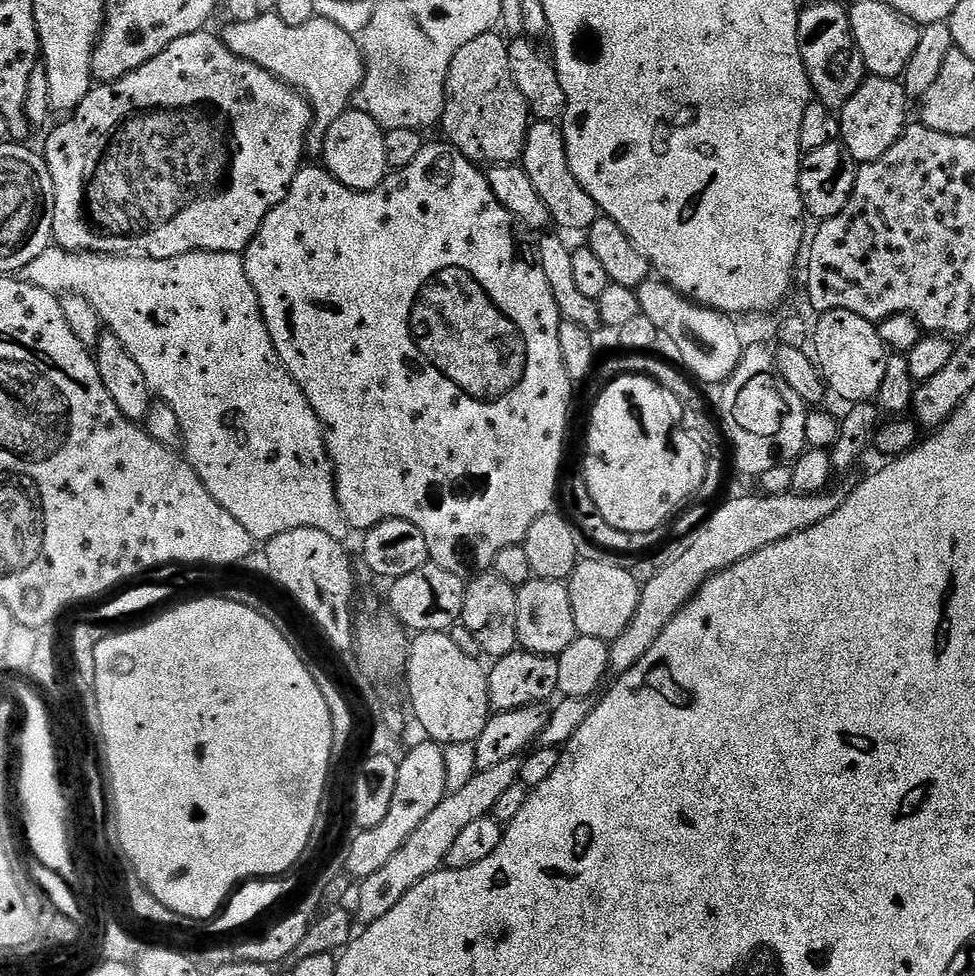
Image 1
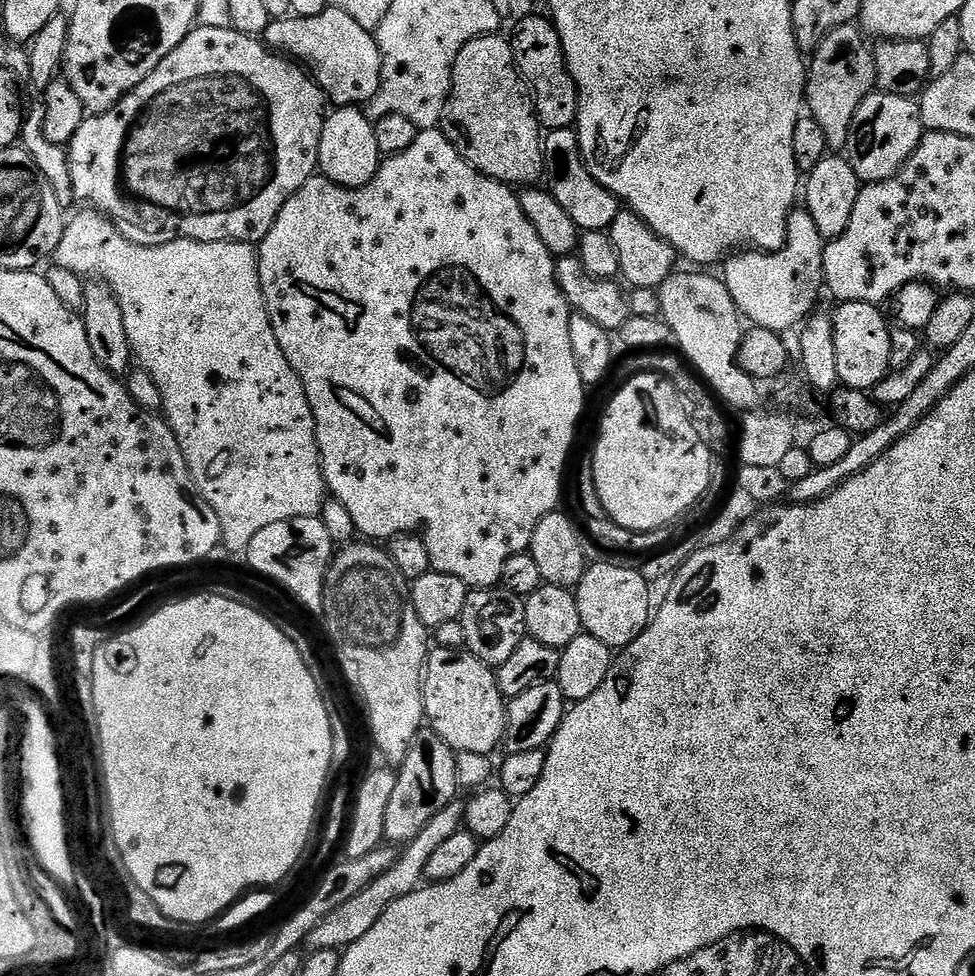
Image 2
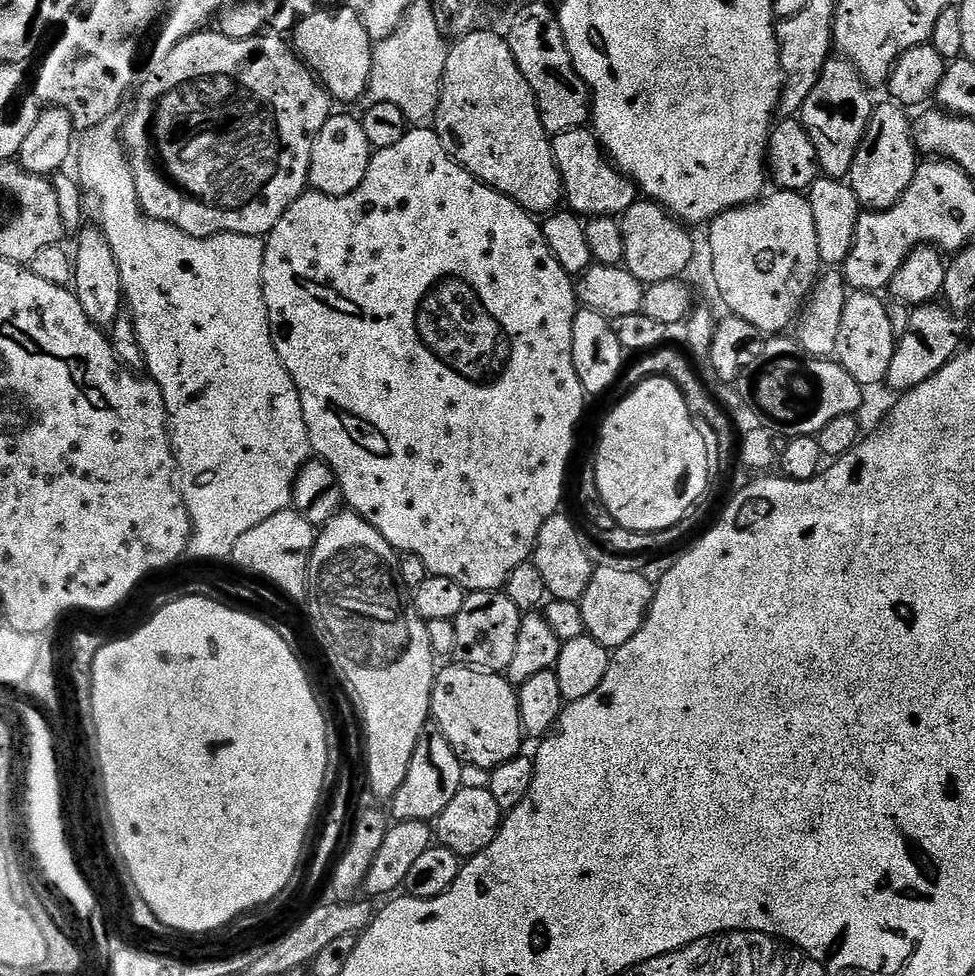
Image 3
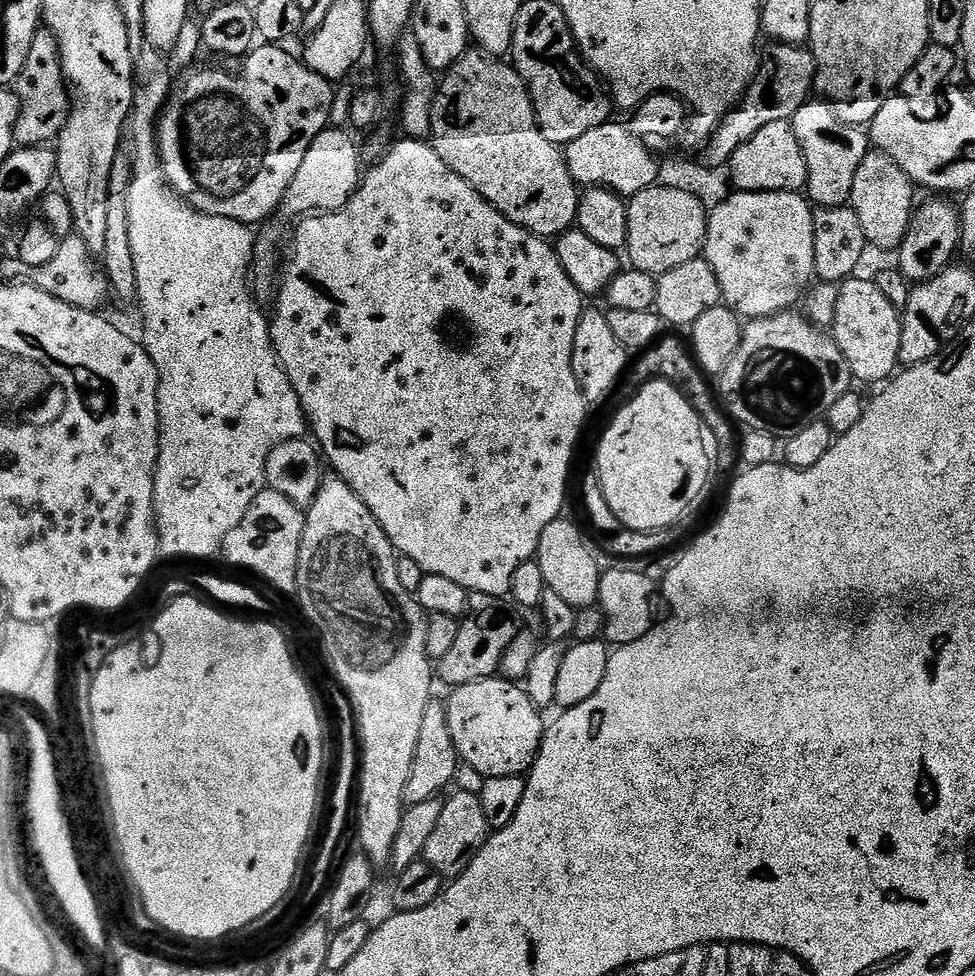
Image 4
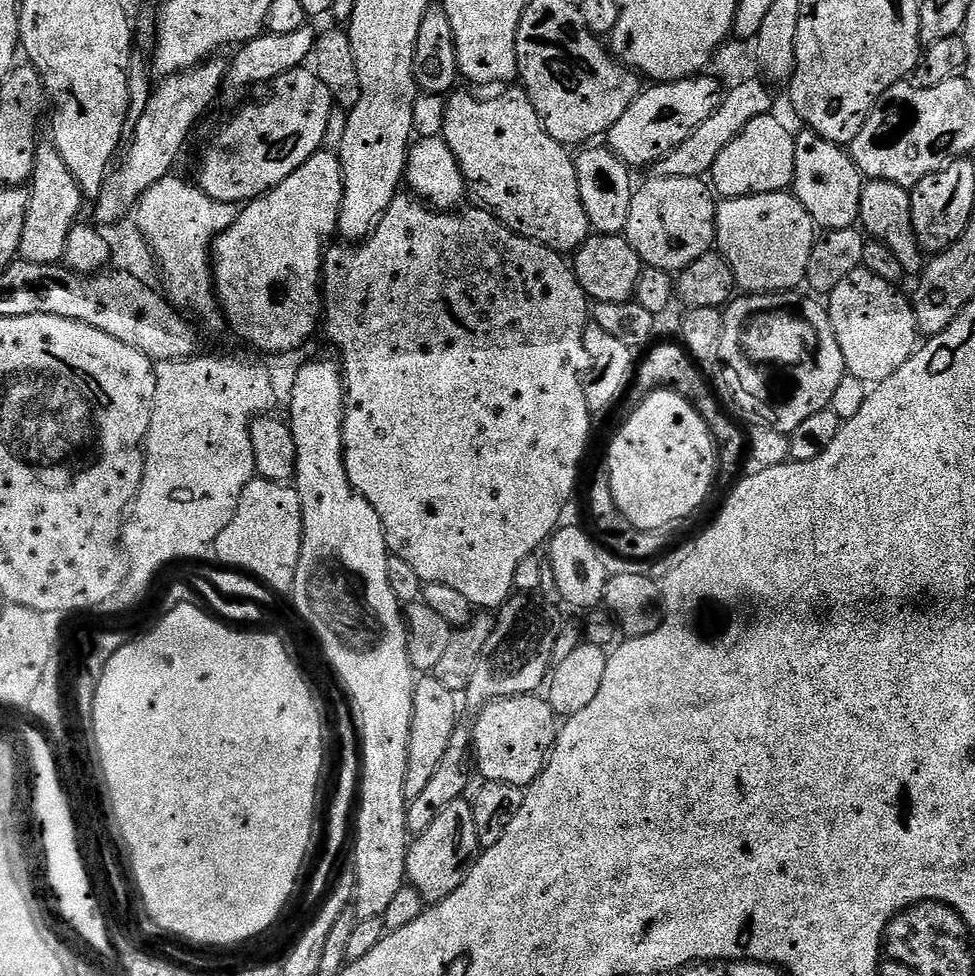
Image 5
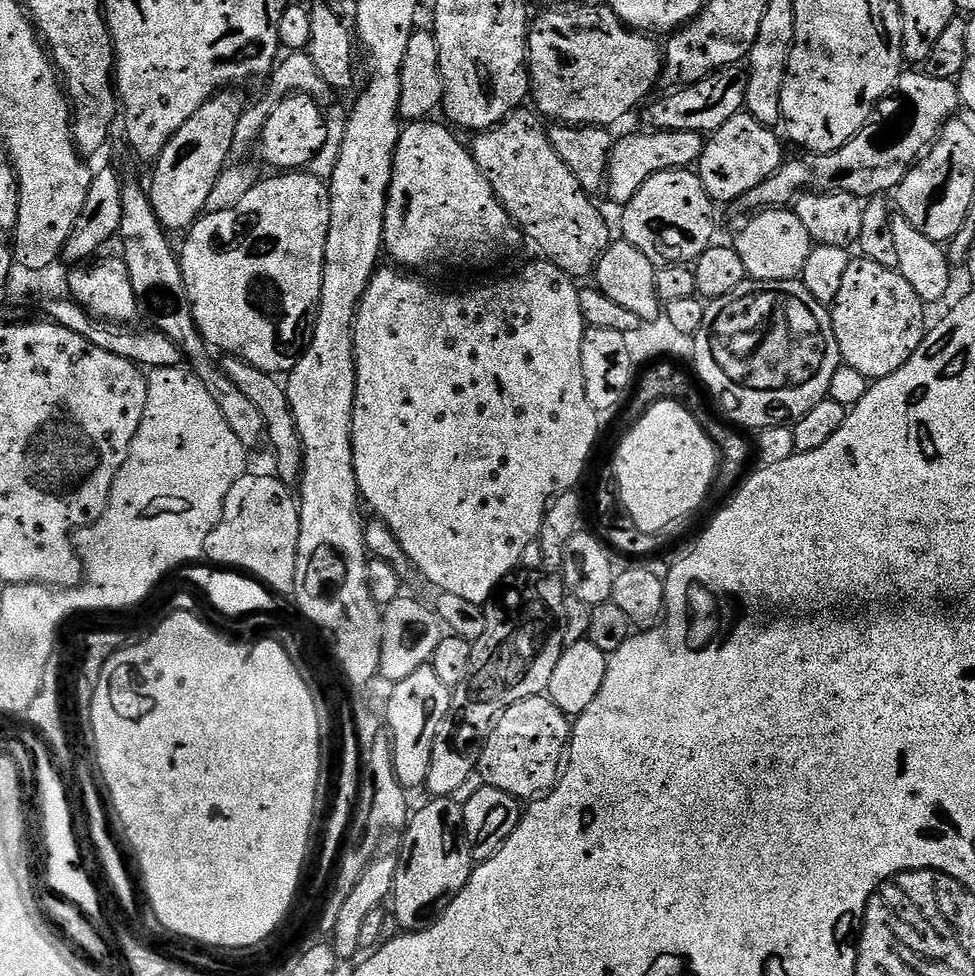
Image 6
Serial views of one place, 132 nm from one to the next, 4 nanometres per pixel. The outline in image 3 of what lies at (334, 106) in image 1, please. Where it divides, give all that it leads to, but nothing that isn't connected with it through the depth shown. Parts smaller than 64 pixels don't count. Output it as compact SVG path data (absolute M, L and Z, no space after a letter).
M349 6L327 8L303 17L297 23L290 36L294 51L332 95L333 101L340 103L341 100L344 104L363 101L370 82L374 43L354 9Z

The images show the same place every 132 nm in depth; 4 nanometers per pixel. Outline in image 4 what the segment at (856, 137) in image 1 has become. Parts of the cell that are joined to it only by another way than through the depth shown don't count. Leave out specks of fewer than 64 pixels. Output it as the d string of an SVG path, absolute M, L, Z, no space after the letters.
M870 150L866 158L862 158L862 166L858 166L858 174L854 174L850 207L854 214L858 214L862 234L873 249L881 248L884 252L890 251L891 248L891 252L899 249L911 226L914 205L917 203L915 191L917 192L917 189L906 170L902 170L902 166L898 166L898 162L890 158L890 154Z

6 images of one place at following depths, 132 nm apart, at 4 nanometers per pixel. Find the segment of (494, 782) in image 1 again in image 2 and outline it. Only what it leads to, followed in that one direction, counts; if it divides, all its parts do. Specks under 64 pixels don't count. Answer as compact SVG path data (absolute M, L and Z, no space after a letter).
M453 802L442 810L438 810L438 814L434 814L434 818L430 818L430 822L426 822L422 834L418 834L410 841L399 853L397 861L384 874L370 882L360 894L355 894L354 898L347 899L338 909L331 910L330 914L327 914L314 930L310 930L306 941L307 947L314 952L331 948L343 950L350 947L354 942L358 942L358 938L365 936L374 927L374 922L378 922L378 918L382 918L382 914L386 914L386 910L394 902L398 902L398 898L406 898L406 894L421 887L426 862L430 862L431 855L438 850L441 842L446 842L446 838L450 838L450 834L461 831L464 822L464 809L463 803Z

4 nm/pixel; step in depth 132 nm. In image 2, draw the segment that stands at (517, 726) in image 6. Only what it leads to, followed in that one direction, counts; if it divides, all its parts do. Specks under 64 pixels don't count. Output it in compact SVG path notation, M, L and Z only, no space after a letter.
M433 647L424 670L424 718L453 752L494 753L506 736L506 697L500 693L495 671L467 650Z

